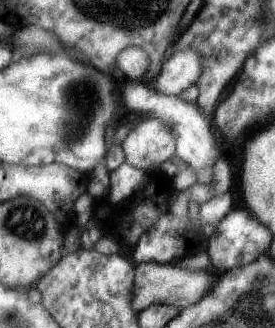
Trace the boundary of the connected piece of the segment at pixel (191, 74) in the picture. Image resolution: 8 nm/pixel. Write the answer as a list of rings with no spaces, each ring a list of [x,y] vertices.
[[[194,47],[180,49],[166,61],[165,68],[152,86],[165,95],[179,96],[201,79],[205,67],[200,55],[202,53]]]

